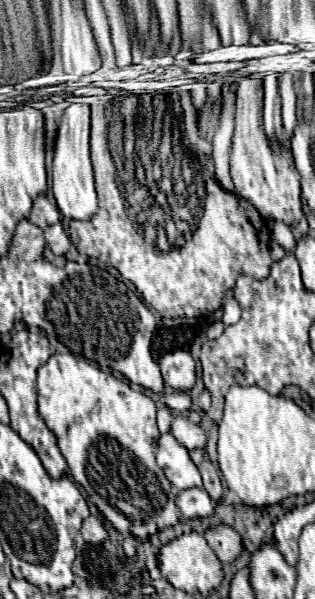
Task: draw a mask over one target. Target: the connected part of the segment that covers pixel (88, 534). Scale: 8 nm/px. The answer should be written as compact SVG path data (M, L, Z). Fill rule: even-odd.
M96 515L86 517L82 523L82 537L84 537L84 541L88 541L92 545L102 545L108 539L108 531L104 527L104 521Z

